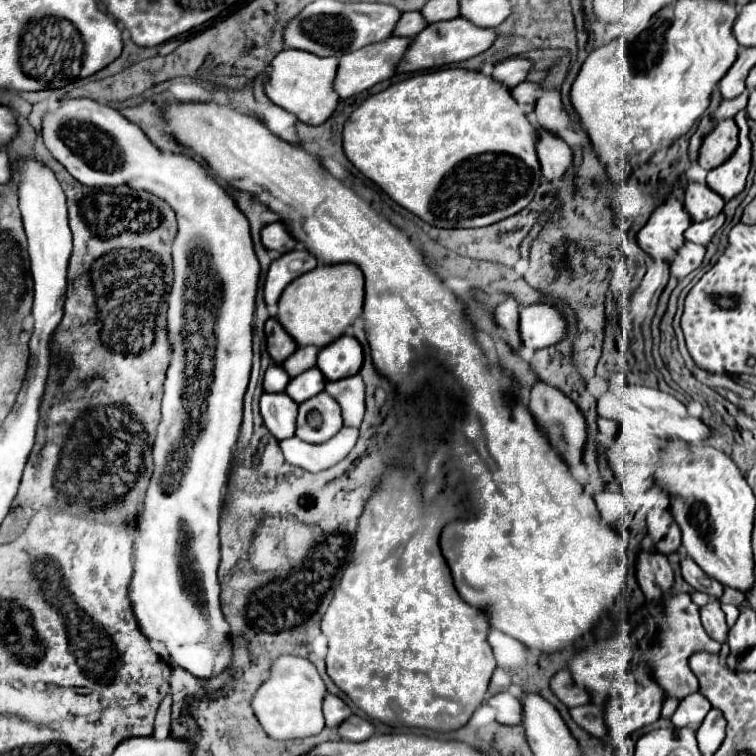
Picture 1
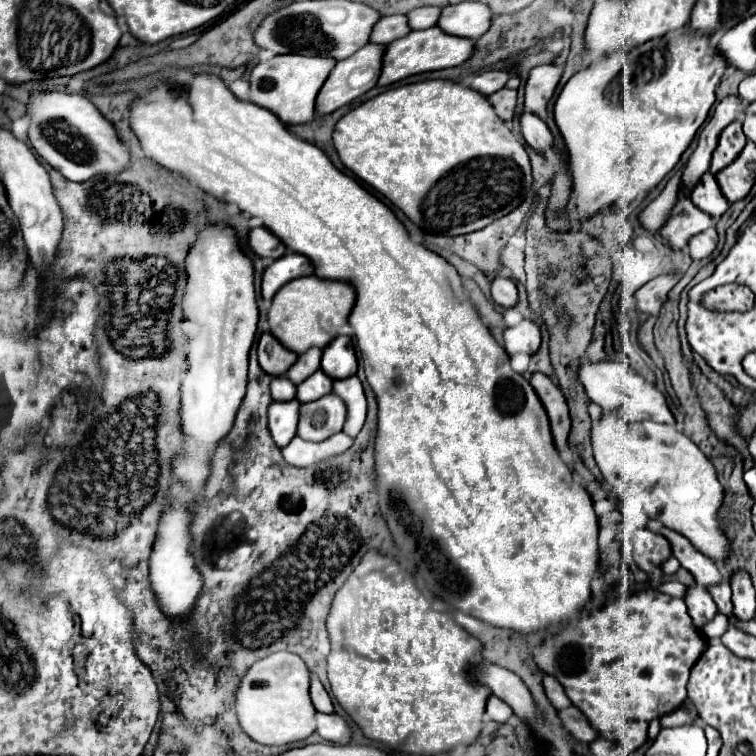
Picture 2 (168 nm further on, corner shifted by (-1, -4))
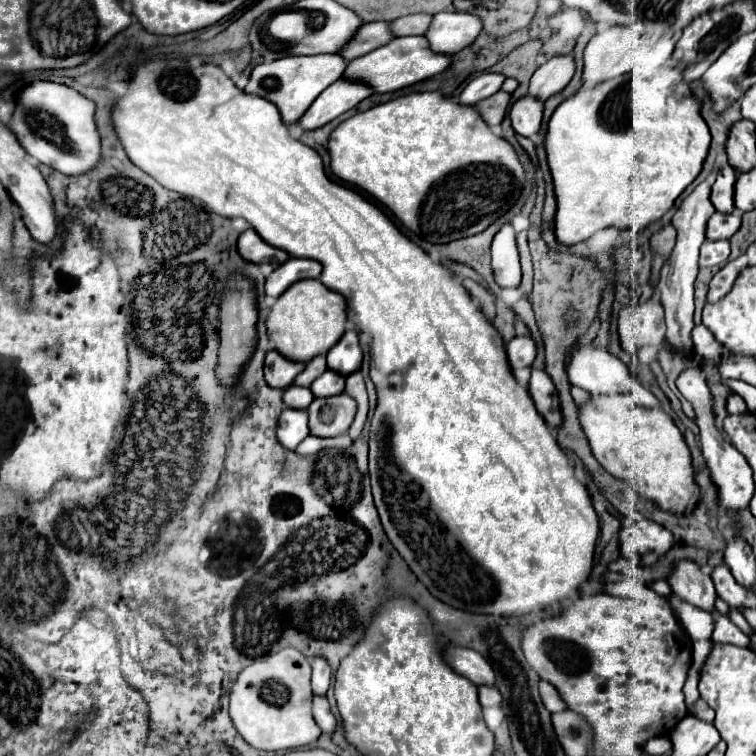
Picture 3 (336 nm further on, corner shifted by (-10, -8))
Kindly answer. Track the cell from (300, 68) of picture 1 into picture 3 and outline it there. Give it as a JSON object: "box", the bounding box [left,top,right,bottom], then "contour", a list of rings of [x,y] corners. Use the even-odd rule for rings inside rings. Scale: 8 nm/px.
{"box":[245,54,347,124],"contour":[[[339,54],[285,56],[285,58],[279,58],[273,62],[261,62],[251,70],[249,84],[245,86],[245,92],[273,102],[281,114],[281,120],[285,124],[293,124],[303,116],[303,112],[307,112],[311,102],[327,86],[331,86],[331,82],[341,78],[345,66],[347,66],[347,60],[343,60],[343,56],[339,56]]]}

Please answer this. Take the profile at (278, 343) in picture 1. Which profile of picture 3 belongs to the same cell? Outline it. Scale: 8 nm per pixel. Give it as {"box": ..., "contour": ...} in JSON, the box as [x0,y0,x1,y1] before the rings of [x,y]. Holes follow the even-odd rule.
{"box":[265,352,305,390],"contour":[[[269,352],[265,358],[265,380],[271,388],[281,388],[285,390],[287,386],[293,384],[295,376],[305,368],[301,362],[291,362],[283,358],[279,352]]]}

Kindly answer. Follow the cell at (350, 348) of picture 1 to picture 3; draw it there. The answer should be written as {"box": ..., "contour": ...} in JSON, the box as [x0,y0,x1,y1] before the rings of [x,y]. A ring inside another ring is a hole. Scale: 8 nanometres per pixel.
{"box":[327,332,363,376],"contour":[[[345,332],[343,338],[327,352],[327,366],[329,370],[335,370],[343,376],[349,376],[351,372],[359,370],[363,360],[363,352],[359,346],[357,332]]]}

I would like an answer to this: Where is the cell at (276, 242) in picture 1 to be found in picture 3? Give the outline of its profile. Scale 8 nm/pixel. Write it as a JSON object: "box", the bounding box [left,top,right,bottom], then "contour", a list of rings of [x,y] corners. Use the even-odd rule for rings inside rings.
{"box":[237,230,289,264],"contour":[[[245,230],[239,240],[237,240],[237,248],[239,254],[243,256],[243,260],[247,262],[255,262],[255,264],[263,264],[263,262],[277,262],[283,264],[289,254],[285,250],[279,250],[275,246],[269,246],[265,240],[261,240],[261,236],[255,230]]]}

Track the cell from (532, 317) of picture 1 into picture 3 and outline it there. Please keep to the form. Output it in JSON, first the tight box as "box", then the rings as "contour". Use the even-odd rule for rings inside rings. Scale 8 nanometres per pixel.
{"box":[507,336,535,386],"contour":[[[515,336],[511,342],[507,342],[507,360],[509,360],[509,366],[513,368],[513,374],[517,382],[522,386],[527,386],[530,380],[530,377],[523,377],[524,371],[528,370],[535,360],[535,342],[529,338],[529,336]],[[520,368],[520,369],[519,369]],[[523,370],[523,373],[521,373]]]}

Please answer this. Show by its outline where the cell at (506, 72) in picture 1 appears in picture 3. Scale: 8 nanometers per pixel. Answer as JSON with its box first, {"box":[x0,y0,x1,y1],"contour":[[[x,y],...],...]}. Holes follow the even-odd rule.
{"box":[459,72,505,106],"contour":[[[483,72],[481,76],[473,78],[473,80],[463,88],[463,92],[459,94],[459,104],[473,106],[473,104],[477,104],[479,100],[485,100],[485,98],[493,96],[493,94],[501,88],[503,80],[505,80],[503,74]]]}

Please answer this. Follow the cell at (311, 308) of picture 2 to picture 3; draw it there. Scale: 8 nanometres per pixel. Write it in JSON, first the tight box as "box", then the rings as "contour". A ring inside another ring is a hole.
{"box":[267,280,345,362],"contour":[[[299,280],[271,306],[267,318],[267,336],[275,344],[275,350],[295,362],[309,362],[339,342],[345,332],[345,298],[333,290],[327,290],[319,280]]]}

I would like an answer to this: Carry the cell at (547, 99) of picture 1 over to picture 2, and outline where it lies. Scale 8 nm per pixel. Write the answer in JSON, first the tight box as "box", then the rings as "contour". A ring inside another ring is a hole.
{"box":[526,64,560,114],"contour":[[[554,64],[532,68],[526,82],[526,110],[534,114],[546,112],[548,100],[554,96],[554,90],[560,80],[560,70]]]}

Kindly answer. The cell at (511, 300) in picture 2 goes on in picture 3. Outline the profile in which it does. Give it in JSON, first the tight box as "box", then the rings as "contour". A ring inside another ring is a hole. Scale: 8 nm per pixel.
{"box":[491,222,521,288],"contour":[[[509,222],[503,224],[499,232],[493,236],[491,258],[495,282],[501,288],[517,288],[521,282],[521,266],[515,246],[515,230]]]}

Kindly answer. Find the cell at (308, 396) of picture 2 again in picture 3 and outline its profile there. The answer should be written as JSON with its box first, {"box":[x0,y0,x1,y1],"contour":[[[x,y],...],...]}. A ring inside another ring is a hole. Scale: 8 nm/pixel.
{"box":[311,372,345,398],"contour":[[[323,372],[323,376],[319,376],[311,386],[311,392],[317,396],[317,398],[323,398],[323,396],[335,396],[339,392],[345,390],[345,376],[339,376],[337,372]]]}

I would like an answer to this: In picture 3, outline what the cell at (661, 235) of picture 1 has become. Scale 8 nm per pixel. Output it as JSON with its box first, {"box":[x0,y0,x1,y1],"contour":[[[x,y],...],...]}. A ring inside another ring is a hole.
{"box":[707,212,741,240],"contour":[[[715,212],[707,222],[707,238],[709,240],[729,240],[739,230],[739,226],[741,226],[741,216]]]}

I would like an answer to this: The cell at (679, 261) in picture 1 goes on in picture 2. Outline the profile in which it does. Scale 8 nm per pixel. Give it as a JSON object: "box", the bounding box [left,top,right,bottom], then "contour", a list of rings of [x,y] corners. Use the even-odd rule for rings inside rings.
{"box":[636,272,682,314],"contour":[[[670,272],[670,274],[662,274],[654,280],[650,280],[648,284],[644,284],[638,292],[636,292],[636,306],[642,314],[658,314],[662,304],[666,302],[668,292],[678,284],[678,280],[682,278],[682,272]]]}

